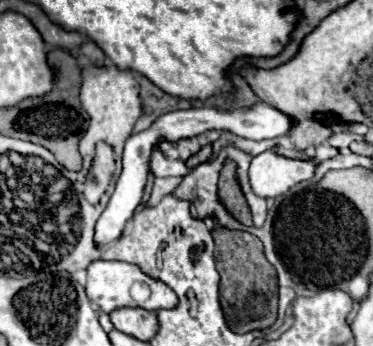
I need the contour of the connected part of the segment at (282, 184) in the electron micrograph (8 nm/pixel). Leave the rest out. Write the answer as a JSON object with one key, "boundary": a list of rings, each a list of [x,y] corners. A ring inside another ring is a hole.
{"boundary":[[[320,145],[316,149],[316,155],[312,157],[312,161],[286,159],[272,151],[258,153],[252,157],[250,167],[248,167],[250,189],[258,197],[274,199],[274,197],[286,193],[296,183],[310,179],[314,175],[314,167],[320,161],[336,157],[336,155],[338,155],[338,149],[328,147],[328,145]]]}

